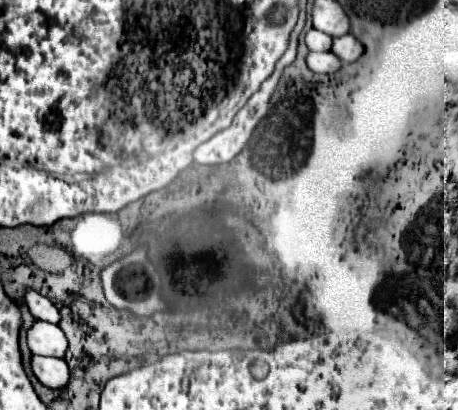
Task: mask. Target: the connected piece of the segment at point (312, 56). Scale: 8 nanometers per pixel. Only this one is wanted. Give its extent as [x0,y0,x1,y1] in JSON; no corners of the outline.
[306,52,342,74]

